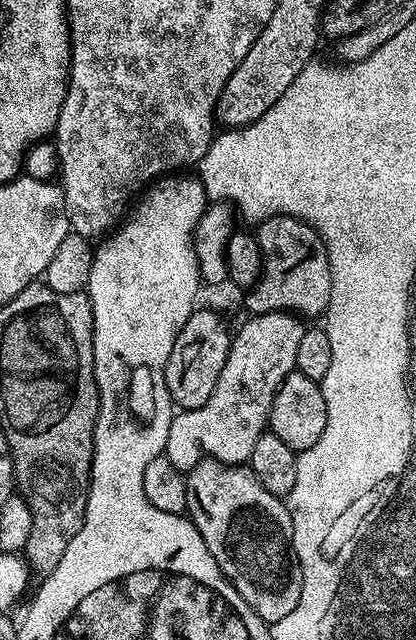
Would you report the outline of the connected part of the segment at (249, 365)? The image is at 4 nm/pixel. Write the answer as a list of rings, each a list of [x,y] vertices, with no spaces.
[[[284,310],[255,314],[246,319],[232,335],[227,364],[223,364],[223,372],[219,372],[215,392],[211,392],[207,404],[194,410],[181,410],[173,415],[163,456],[171,460],[177,470],[188,472],[202,458],[213,458],[216,462],[230,464],[248,463],[251,452],[255,452],[255,440],[259,440],[259,436],[266,433],[271,404],[275,400],[279,384],[283,384],[283,380],[296,371],[295,352],[299,352],[299,340],[306,329],[302,319]]]

